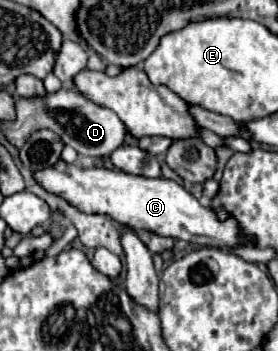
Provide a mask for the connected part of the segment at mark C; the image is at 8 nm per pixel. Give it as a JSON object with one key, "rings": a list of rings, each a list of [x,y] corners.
{"rings":[[[58,160],[54,166],[48,166],[44,170],[32,172],[34,180],[50,194],[56,194],[64,198],[70,206],[82,210],[84,214],[106,214],[108,218],[130,226],[132,230],[150,230],[158,236],[170,236],[174,240],[186,240],[192,244],[200,246],[214,246],[214,248],[230,248],[230,246],[242,246],[242,244],[252,244],[250,238],[240,234],[238,222],[230,216],[226,222],[220,222],[214,214],[214,210],[204,208],[186,188],[180,184],[166,180],[166,178],[144,178],[144,176],[134,176],[126,174],[120,170],[108,170],[108,168],[78,168],[74,164],[66,164],[64,160]]]}

